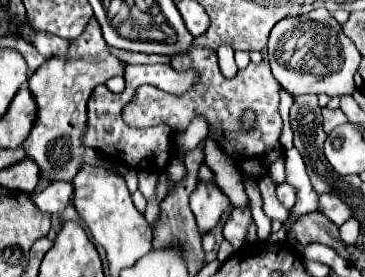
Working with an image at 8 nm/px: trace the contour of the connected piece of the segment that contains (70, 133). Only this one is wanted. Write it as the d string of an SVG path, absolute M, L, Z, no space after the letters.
M93 17L91 23L87 23L83 35L79 35L79 39L71 39L71 49L63 59L47 59L29 77L29 89L37 101L39 111L37 123L23 143L23 149L27 157L39 165L43 177L51 181L71 181L83 165L97 165L117 173L109 161L103 161L97 151L91 151L81 143L81 135L85 131L87 101L93 89L99 84L105 84L107 79L123 73L125 63L109 53L109 47L101 37L101 27Z

